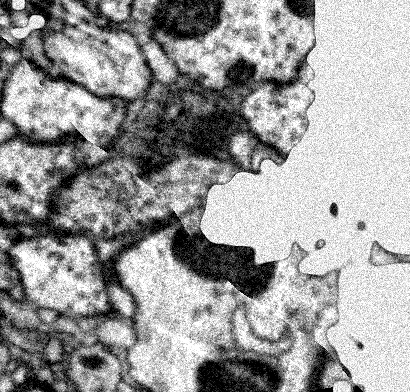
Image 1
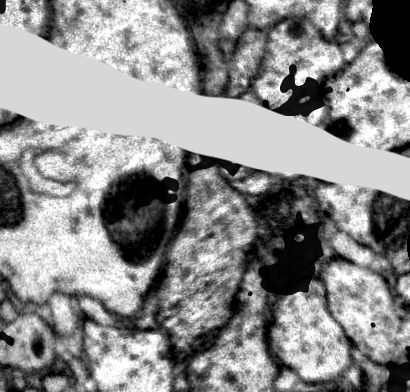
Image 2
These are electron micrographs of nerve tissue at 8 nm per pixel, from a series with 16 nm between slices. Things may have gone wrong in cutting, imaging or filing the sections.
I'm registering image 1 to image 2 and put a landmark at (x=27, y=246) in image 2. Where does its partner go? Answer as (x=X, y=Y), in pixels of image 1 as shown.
(x=177, y=365)

